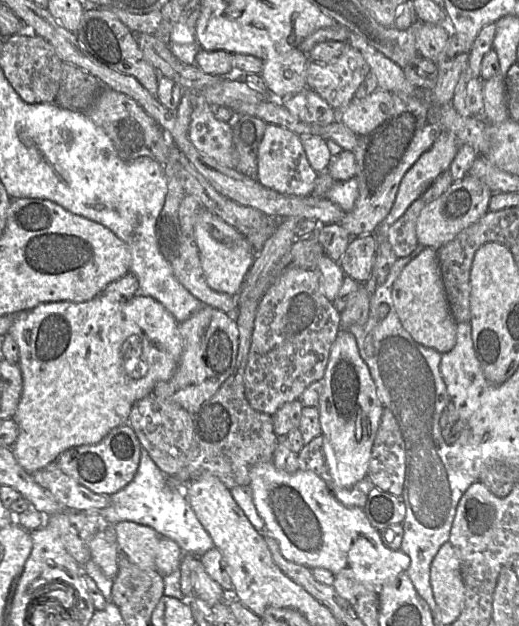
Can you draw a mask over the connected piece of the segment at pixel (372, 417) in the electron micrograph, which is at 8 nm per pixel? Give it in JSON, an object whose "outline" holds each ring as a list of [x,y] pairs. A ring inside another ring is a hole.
{"outline":[[[339,329],[320,381],[318,410],[326,457],[335,482],[349,488],[368,474],[372,446],[384,409],[369,368],[360,356],[356,338],[349,330]]]}

